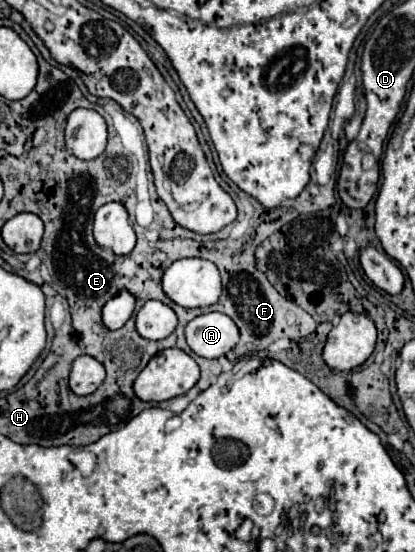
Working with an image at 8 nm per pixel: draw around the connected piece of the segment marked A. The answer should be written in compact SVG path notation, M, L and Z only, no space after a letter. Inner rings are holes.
M208 312L192 318L186 326L188 346L202 358L220 358L230 352L240 338L234 320L222 312Z

